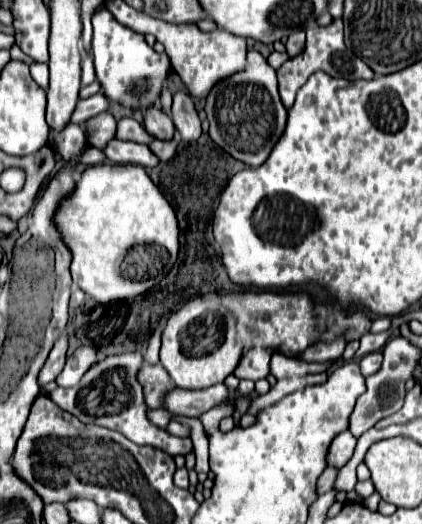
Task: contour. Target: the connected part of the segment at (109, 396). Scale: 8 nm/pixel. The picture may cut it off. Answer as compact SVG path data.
M141 352L107 356L99 362L95 362L77 386L55 388L49 394L49 398L53 398L53 402L57 402L57 406L75 414L85 424L97 424L97 426L103 426L109 430L117 430L125 438L129 438L131 442L135 442L139 446L149 444L149 446L157 446L157 448L165 450L171 456L177 456L177 454L185 456L187 452L193 450L191 440L189 438L177 438L177 436L169 434L167 430L159 428L157 424L153 424L149 420L149 408L145 404L143 386L139 386L139 380L137 380L141 366L143 366L143 354Z

